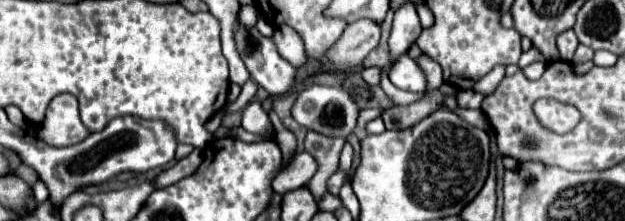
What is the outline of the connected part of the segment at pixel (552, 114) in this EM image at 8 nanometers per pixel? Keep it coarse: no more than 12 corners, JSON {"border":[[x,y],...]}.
{"border":[[538,99],[534,113],[554,133],[568,133],[582,119],[568,103]]}

